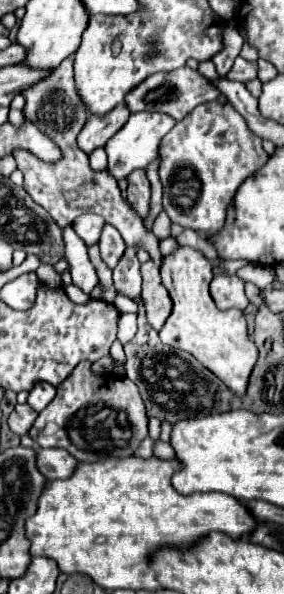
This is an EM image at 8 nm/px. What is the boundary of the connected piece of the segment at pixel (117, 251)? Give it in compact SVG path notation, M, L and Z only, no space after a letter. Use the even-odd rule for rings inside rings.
M105 225L101 239L99 239L99 249L101 249L101 257L107 263L109 269L113 269L119 261L119 257L125 251L125 241L121 239L119 231L113 225Z

